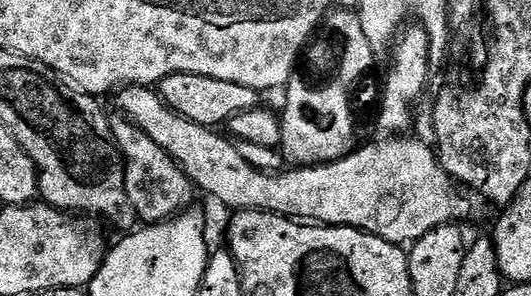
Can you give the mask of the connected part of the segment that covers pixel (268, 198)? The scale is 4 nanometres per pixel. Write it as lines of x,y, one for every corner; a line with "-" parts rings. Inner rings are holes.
129,85
122,87
117,96
119,106
123,109
120,111
125,117
141,128
145,136
149,136
149,140
161,144
161,148
165,148
165,152
173,156
176,164
198,189
200,186
209,197
216,198
223,206
228,206
231,212
268,210
274,214
283,214
286,218
306,220
311,224
352,226
396,244
413,243
428,234
435,226
454,223
459,220
455,218
463,214
462,208
455,206
456,183
451,175
444,172
436,151
419,141
418,137
383,136
387,138
381,139
380,142
371,142
368,146
360,145
350,154
338,158
336,162
328,162
321,166
262,170
249,164
249,160
241,156
239,146
230,137
222,138
214,129
181,116
167,106
154,89

